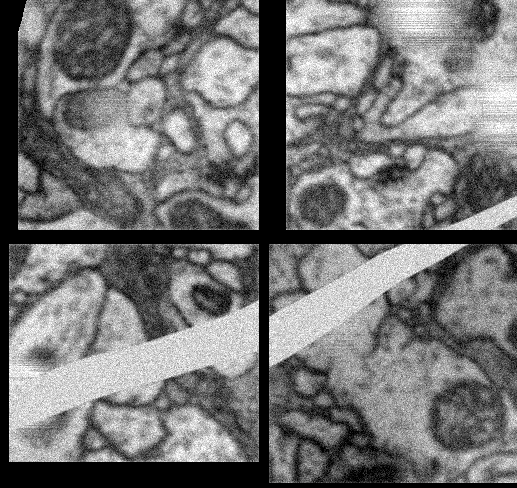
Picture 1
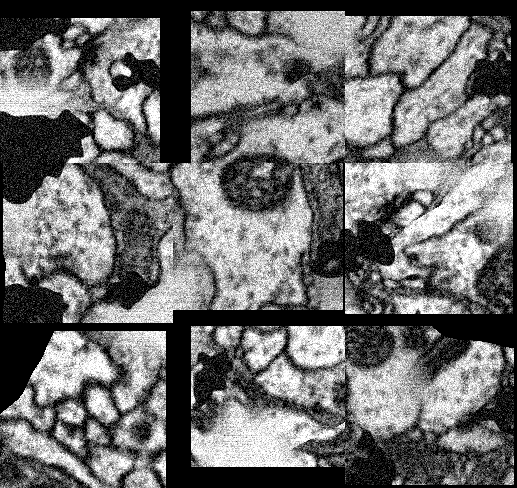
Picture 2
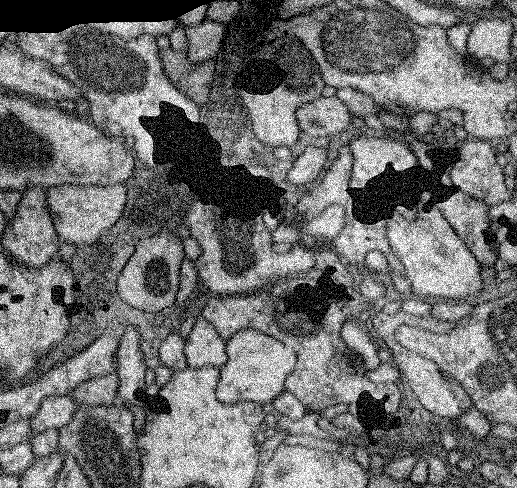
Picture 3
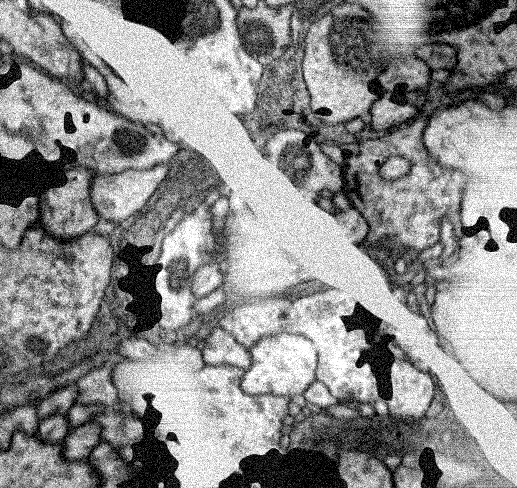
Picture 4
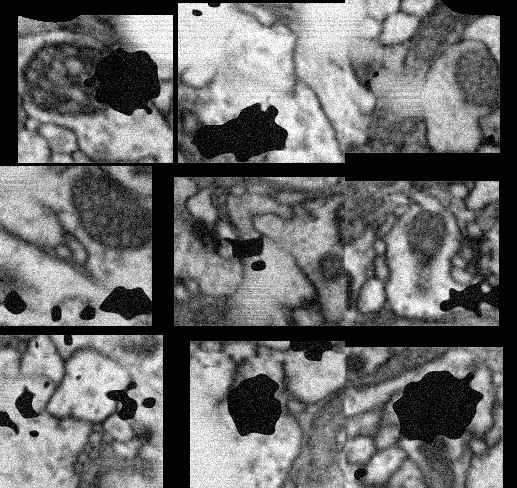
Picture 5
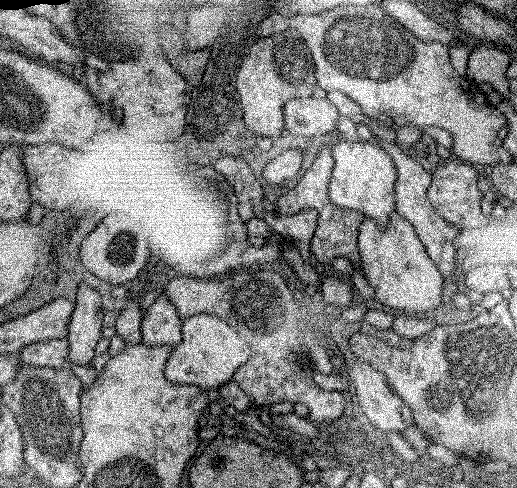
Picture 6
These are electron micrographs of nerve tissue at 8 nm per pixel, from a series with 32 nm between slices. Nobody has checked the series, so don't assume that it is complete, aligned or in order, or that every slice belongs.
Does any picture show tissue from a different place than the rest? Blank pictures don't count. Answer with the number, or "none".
none

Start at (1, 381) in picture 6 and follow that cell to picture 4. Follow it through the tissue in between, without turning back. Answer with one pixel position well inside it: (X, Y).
(98, 386)

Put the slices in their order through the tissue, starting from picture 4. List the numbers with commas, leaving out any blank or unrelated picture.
4, 2, 5, 1, 3, 6

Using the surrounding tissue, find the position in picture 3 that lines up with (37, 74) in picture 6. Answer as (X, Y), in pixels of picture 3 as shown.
(44, 117)

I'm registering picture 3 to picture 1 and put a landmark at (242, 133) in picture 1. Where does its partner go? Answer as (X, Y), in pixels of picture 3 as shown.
(335, 218)

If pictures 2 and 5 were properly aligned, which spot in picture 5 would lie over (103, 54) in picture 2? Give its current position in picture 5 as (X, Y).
(492, 261)

